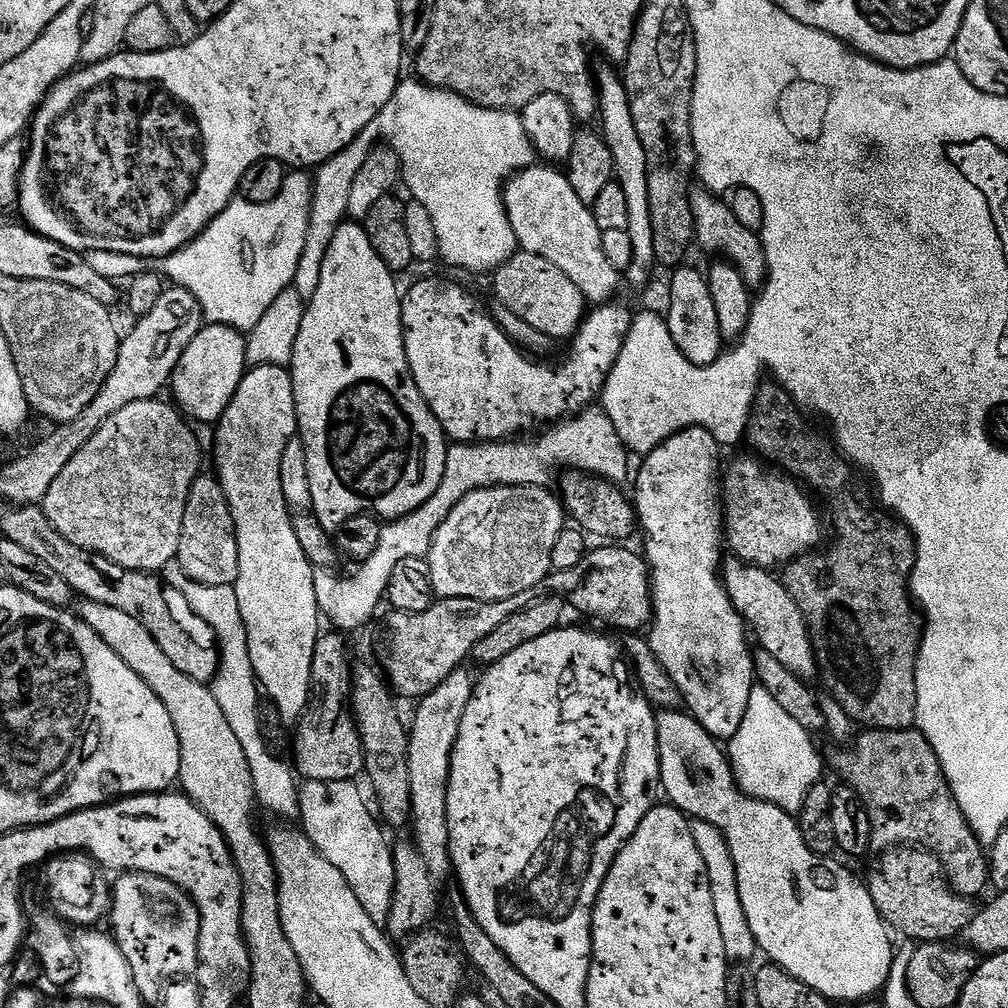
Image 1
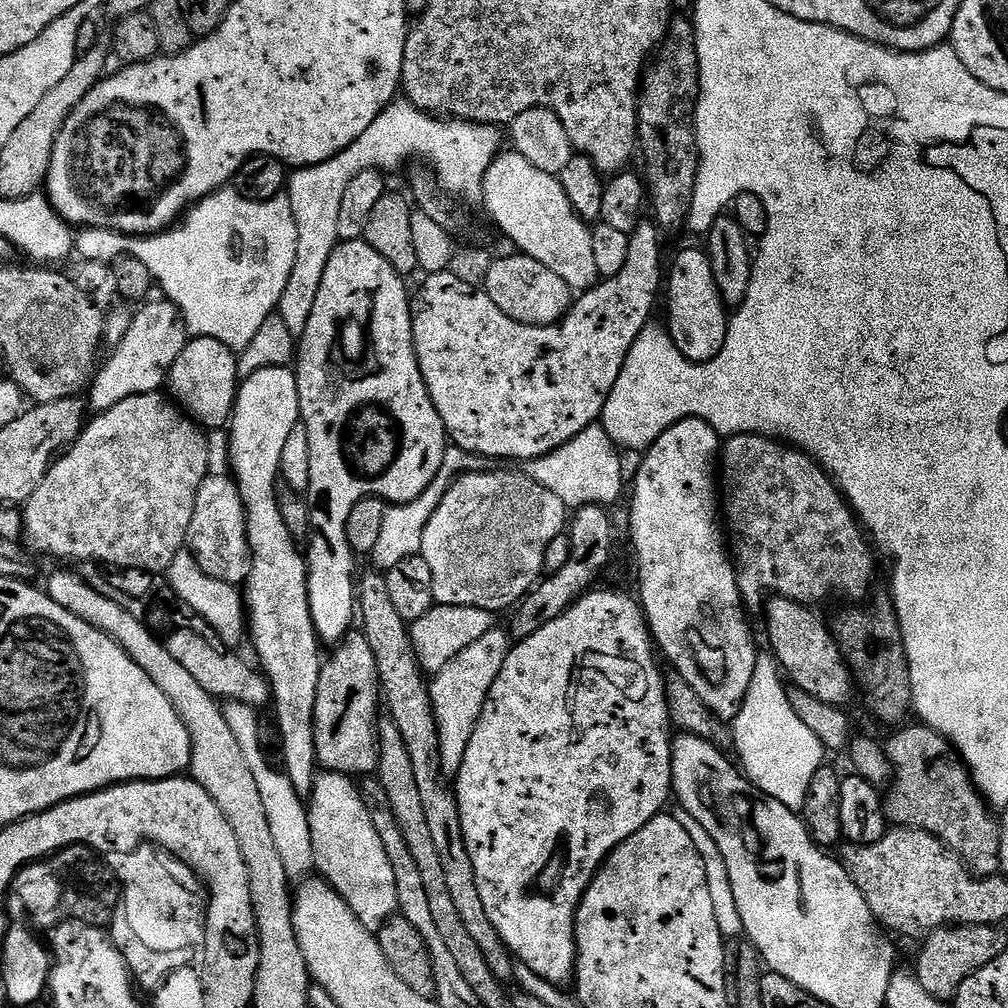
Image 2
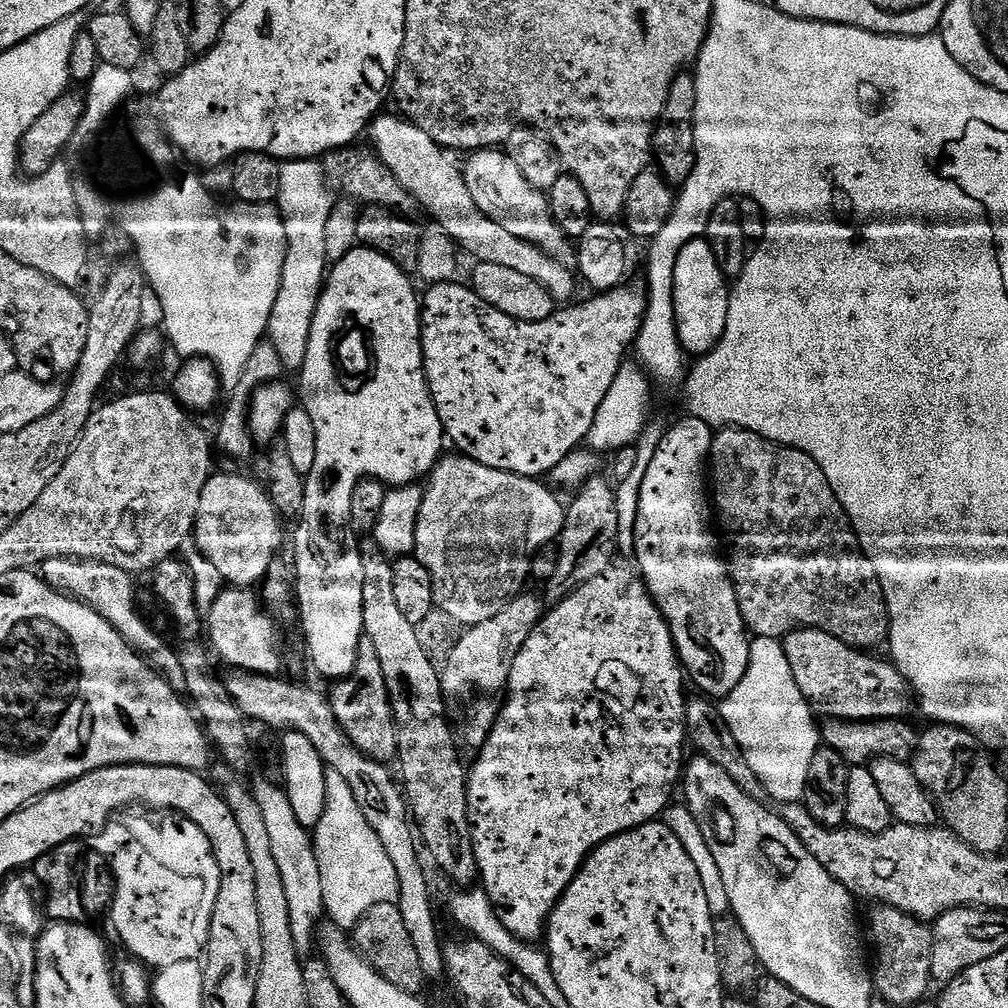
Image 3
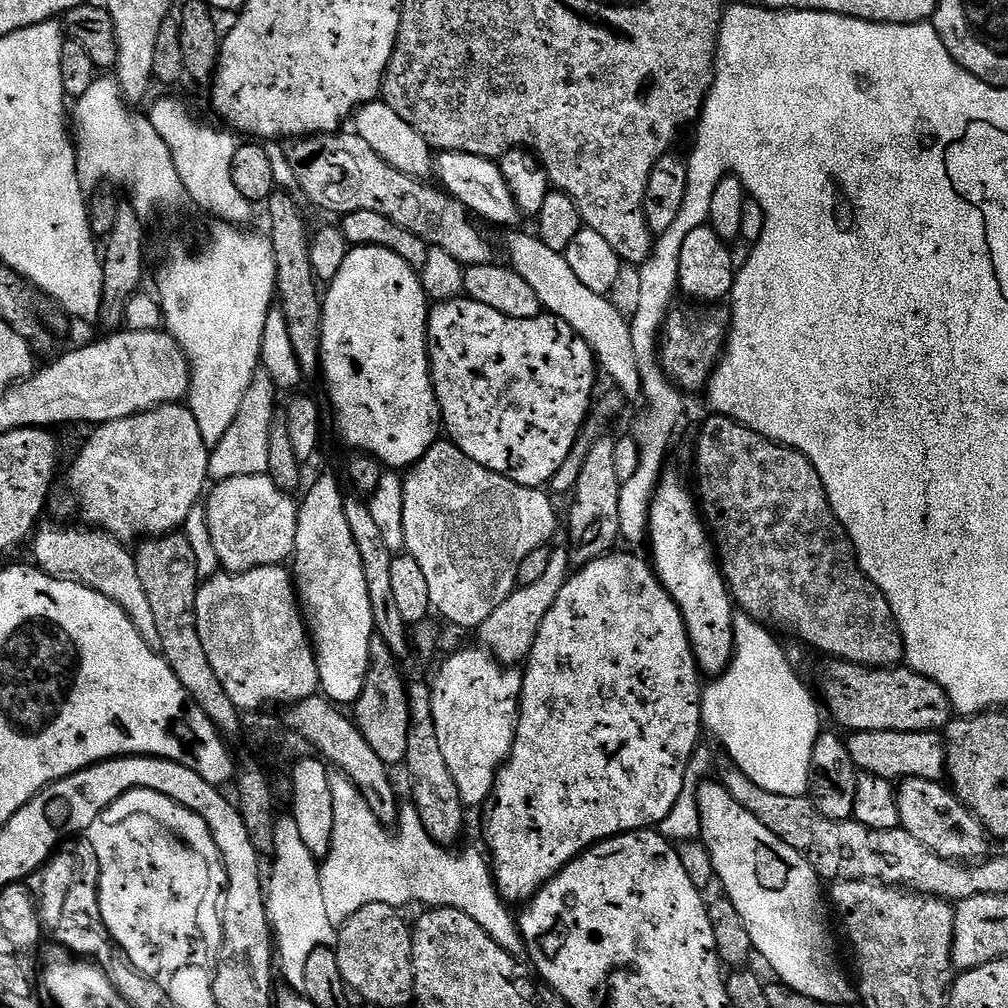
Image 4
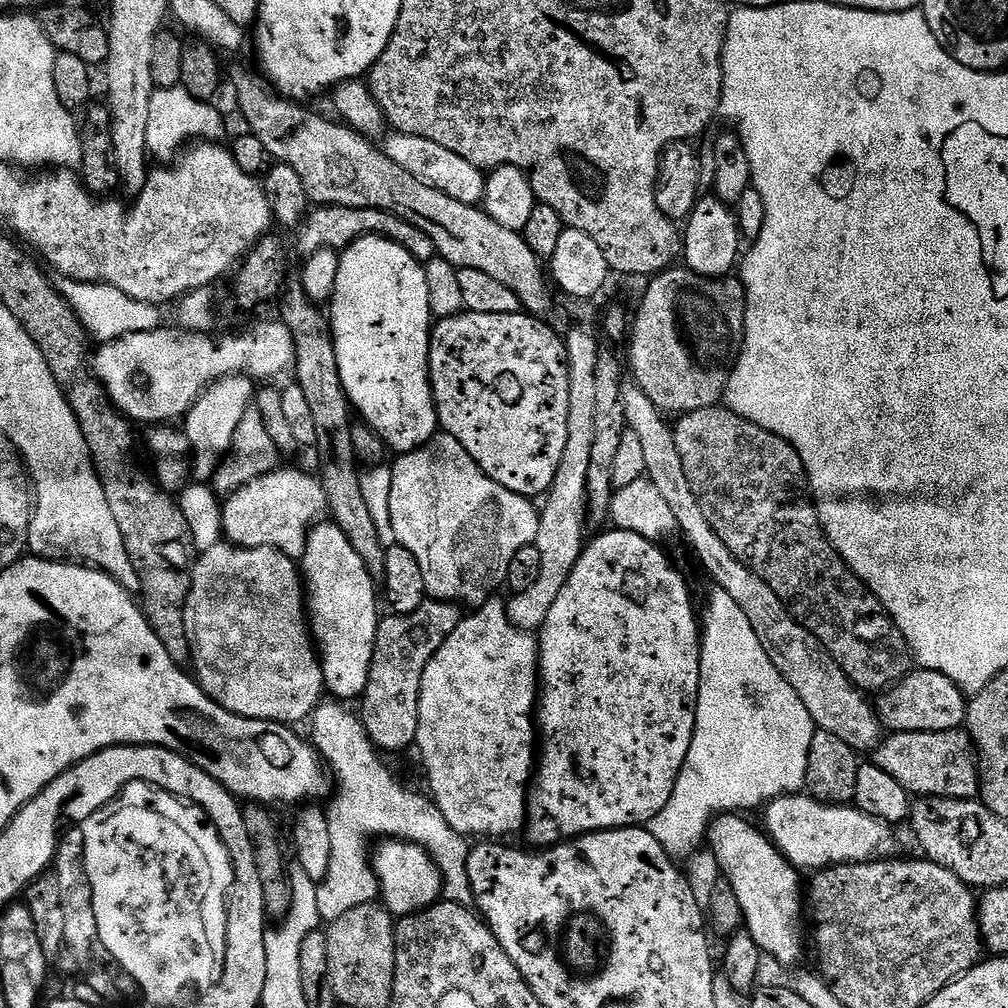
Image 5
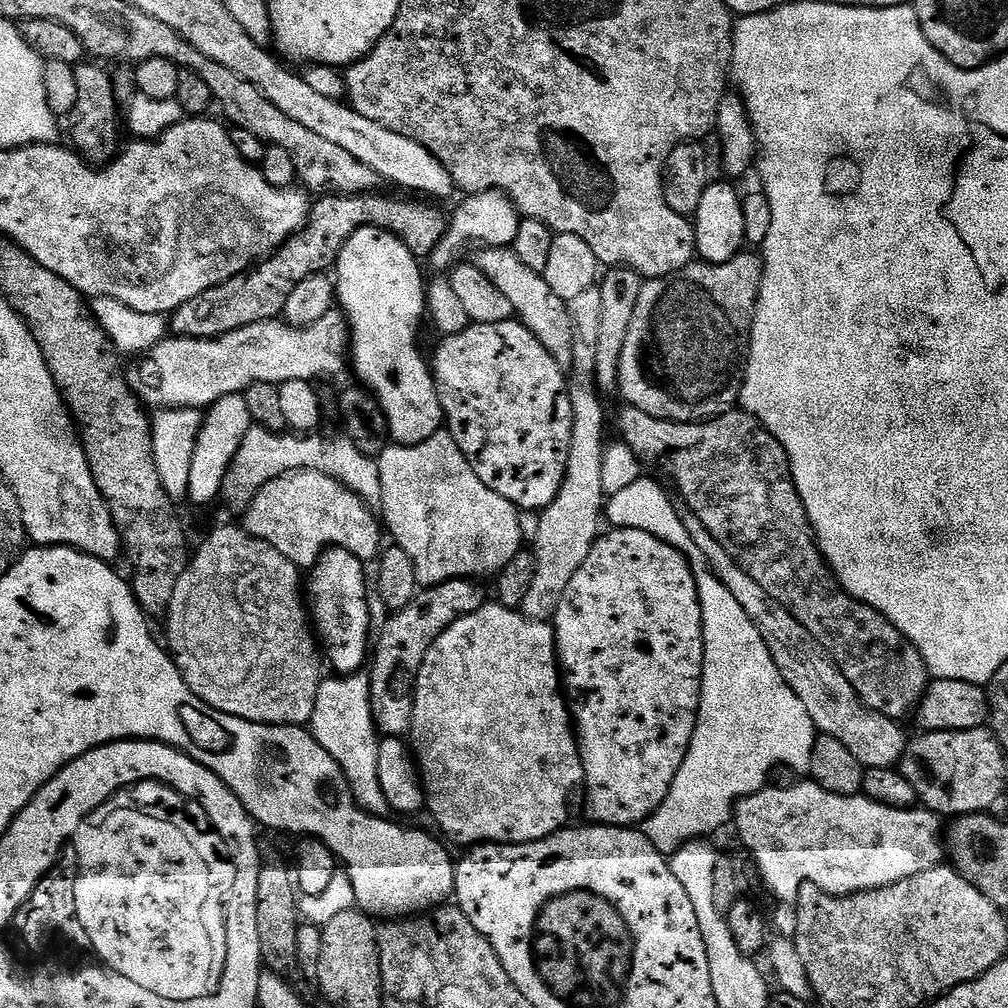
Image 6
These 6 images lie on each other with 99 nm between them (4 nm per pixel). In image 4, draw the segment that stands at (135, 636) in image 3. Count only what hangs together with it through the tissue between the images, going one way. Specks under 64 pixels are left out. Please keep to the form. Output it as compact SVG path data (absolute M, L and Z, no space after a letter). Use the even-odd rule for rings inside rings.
M52 524L44 529L41 527L31 541L32 556L36 559L33 561L42 571L54 578L77 580L80 584L106 594L110 602L118 602L118 606L126 610L130 622L134 622L138 634L142 634L142 638L150 647L159 649L158 625L154 619L150 601L146 599L146 589L138 578L135 555L131 551L127 552L124 549L127 547L108 533L91 526L79 527L63 528L60 524Z

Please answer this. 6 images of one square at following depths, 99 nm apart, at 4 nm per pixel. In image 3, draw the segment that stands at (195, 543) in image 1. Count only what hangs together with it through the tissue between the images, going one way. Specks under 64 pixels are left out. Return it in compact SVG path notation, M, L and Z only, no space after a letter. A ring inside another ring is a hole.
M209 476L206 486L202 490L202 498L198 502L194 539L198 550L214 562L218 574L233 588L252 588L259 585L267 577L269 568L277 559L276 551L284 540L284 532L280 529L282 517L272 504L267 491L260 488L252 480L244 476Z

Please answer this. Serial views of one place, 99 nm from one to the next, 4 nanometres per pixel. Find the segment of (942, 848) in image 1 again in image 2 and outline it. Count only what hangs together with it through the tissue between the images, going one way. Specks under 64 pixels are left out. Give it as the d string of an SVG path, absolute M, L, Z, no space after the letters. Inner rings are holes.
M916 722L913 728L908 727L893 731L896 733L886 741L894 777L890 784L892 793L883 797L884 811L889 821L901 828L917 828L937 836L963 860L973 876L983 878L997 875L1000 871L1001 821L992 817L993 809L972 781L968 765L954 755L952 745L941 732L920 722Z

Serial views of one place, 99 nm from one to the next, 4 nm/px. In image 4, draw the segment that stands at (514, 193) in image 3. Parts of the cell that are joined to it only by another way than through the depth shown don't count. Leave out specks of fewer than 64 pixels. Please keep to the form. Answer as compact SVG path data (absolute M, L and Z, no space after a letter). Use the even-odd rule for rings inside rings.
M440 152L434 160L434 172L437 177L440 175L439 183L444 191L464 205L473 217L481 221L489 220L492 224L508 224L504 226L515 225L512 223L521 219L522 213L516 206L516 200L508 189L508 183L497 161L474 154Z

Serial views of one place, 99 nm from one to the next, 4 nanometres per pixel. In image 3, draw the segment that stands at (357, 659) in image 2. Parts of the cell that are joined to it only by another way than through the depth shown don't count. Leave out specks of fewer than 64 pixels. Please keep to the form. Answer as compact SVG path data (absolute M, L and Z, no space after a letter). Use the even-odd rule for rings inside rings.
M361 639L358 646L358 662L347 680L337 683L330 692L334 716L342 726L346 738L354 742L362 754L374 758L374 762L391 765L398 757L398 734L392 713L390 694L386 690L386 678L382 678L382 666L378 663L378 654L374 642Z

